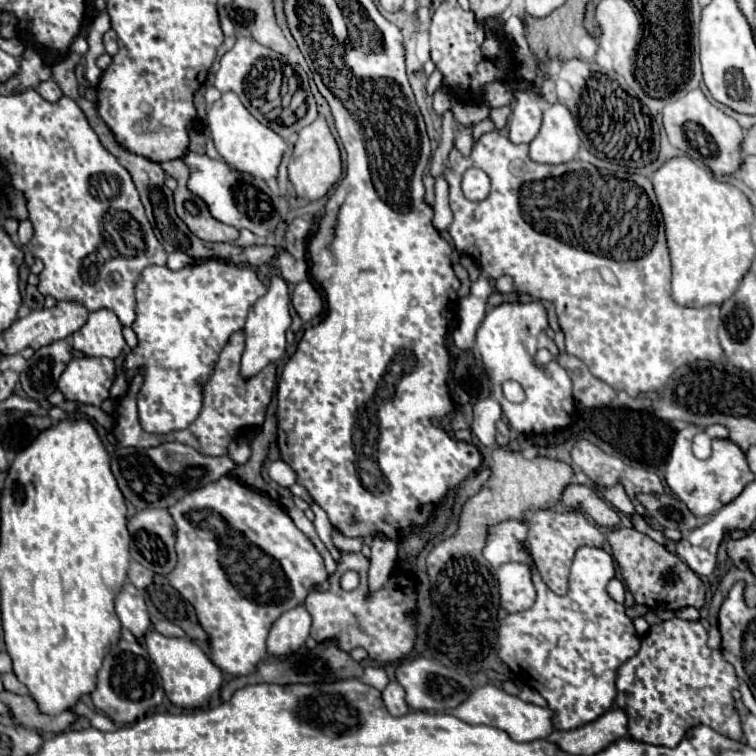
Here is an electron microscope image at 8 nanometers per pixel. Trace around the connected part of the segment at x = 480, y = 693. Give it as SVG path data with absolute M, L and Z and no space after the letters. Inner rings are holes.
M483 685L483 687L473 689L471 695L461 705L457 705L455 709L445 709L445 713L455 715L461 721L471 723L471 725L491 725L491 727L503 729L513 741L545 739L553 731L551 729L553 713L549 707L537 707L537 705L525 703L519 697L513 697L495 685Z

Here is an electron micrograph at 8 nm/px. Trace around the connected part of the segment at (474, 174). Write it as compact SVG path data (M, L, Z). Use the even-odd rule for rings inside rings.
M467 169L463 173L463 179L461 179L461 189L463 189L463 195L469 199L469 201L481 201L487 197L489 193L489 177L481 171L481 169Z

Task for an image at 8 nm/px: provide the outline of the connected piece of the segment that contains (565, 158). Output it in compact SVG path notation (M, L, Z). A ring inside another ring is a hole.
M555 103L543 111L543 125L529 145L529 157L543 165L561 165L573 161L581 145L577 123L569 109Z

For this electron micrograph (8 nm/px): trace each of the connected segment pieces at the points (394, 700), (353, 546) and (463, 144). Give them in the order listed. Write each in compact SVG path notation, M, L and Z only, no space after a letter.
M389 681L389 685L383 689L383 703L387 707L387 711L393 717L401 717L405 713L409 713L409 705L405 703L405 691L397 681Z
M333 529L333 543L335 543L335 547L339 549L339 551L343 551L343 553L357 553L357 551L361 551L361 547L363 547L363 543L361 543L361 537L357 537L357 539L345 539L339 531L335 531Z
M471 127L459 129L459 133L457 133L457 137L455 137L455 147L457 147L463 155L467 155L467 153L471 153L471 145L473 145L473 129L471 129Z

